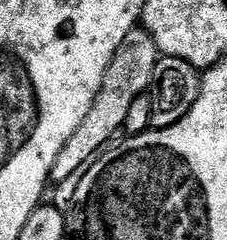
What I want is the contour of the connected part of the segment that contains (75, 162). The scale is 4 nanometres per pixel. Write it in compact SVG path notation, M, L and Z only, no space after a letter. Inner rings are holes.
M141 26L135 27L134 31L128 34L128 38L120 42L120 50L116 50L104 74L104 82L100 82L100 94L96 94L96 102L92 102L88 118L80 122L80 130L76 130L72 138L68 138L64 150L60 150L60 158L56 158L52 166L51 185L57 186L68 178L79 175L111 143L109 140L125 129L132 102L150 91L152 74L156 74L156 62L159 58L160 53L156 42L152 42L152 34L148 34Z

